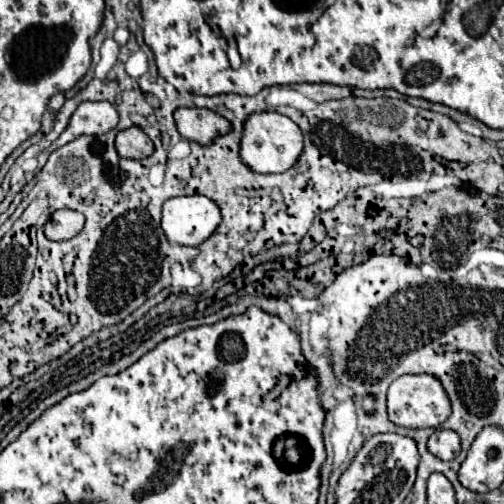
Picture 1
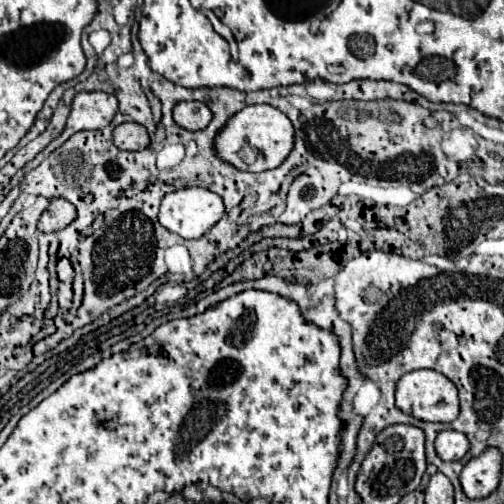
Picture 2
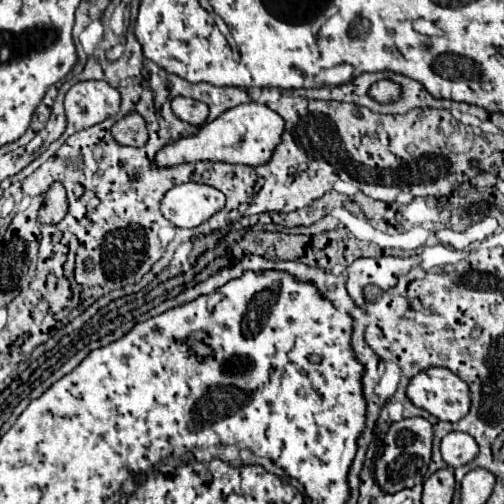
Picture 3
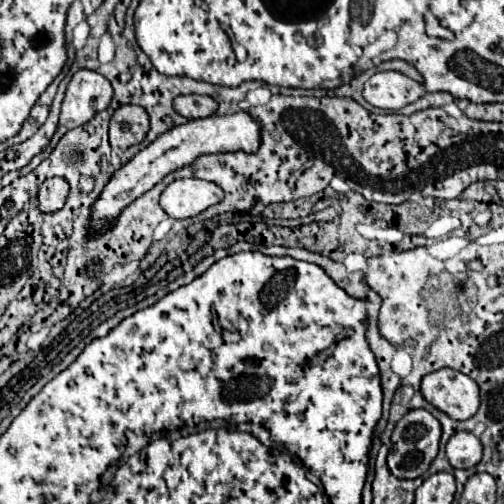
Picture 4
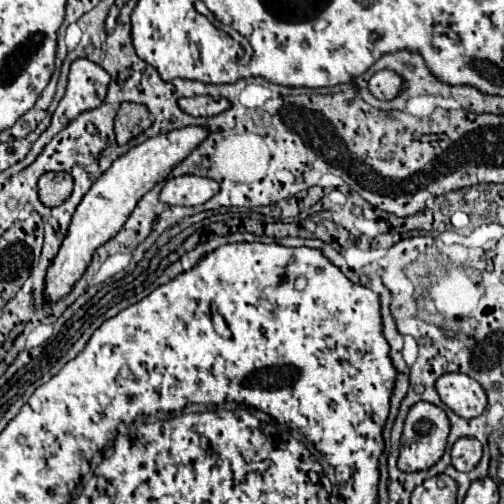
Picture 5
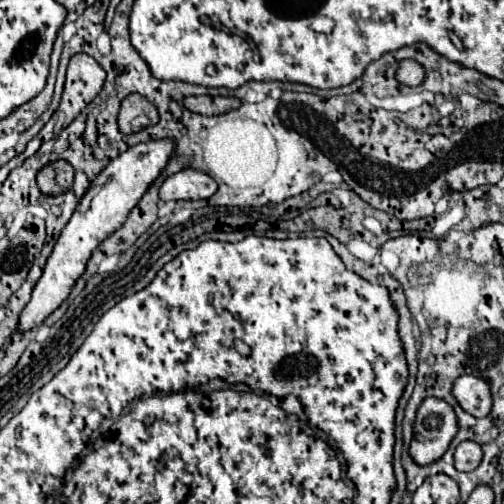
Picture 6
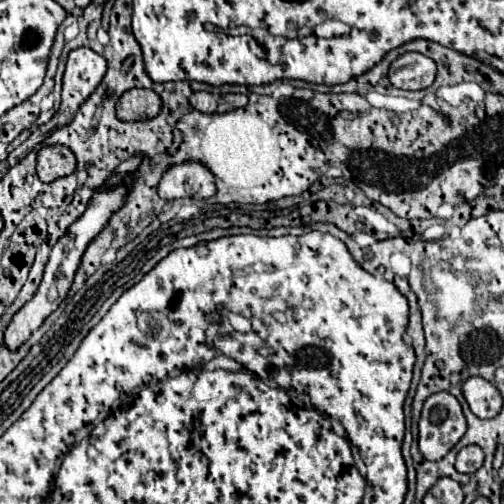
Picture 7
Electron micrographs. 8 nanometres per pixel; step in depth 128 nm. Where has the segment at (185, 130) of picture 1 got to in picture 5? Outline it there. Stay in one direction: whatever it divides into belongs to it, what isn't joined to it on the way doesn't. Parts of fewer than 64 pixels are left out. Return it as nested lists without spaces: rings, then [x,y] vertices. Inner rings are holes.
[[[192,96],[192,98],[180,98],[178,106],[190,114],[190,116],[202,116],[210,118],[230,108],[230,102],[226,98],[212,98],[212,96]]]

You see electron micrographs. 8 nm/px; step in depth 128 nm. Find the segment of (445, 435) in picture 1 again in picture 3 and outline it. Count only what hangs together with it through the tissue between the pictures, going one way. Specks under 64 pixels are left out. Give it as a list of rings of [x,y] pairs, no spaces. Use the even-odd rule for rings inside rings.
[[[448,432],[442,438],[440,452],[442,452],[442,458],[448,466],[458,468],[458,466],[464,466],[476,458],[478,444],[466,432]]]

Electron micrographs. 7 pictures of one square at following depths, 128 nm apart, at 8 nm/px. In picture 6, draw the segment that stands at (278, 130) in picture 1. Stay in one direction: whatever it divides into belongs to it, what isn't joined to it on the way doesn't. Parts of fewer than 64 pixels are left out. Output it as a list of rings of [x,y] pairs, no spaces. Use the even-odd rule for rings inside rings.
[[[162,138],[162,140],[150,140],[136,144],[122,152],[118,158],[114,158],[90,184],[86,196],[80,200],[78,210],[74,210],[70,222],[64,226],[46,266],[40,276],[40,280],[34,286],[32,300],[24,308],[20,316],[20,330],[26,332],[38,324],[46,316],[50,316],[68,296],[76,280],[86,270],[86,262],[92,256],[92,252],[98,248],[102,240],[106,240],[110,234],[114,234],[128,218],[130,210],[138,204],[146,188],[160,176],[166,162],[174,156],[174,140]]]

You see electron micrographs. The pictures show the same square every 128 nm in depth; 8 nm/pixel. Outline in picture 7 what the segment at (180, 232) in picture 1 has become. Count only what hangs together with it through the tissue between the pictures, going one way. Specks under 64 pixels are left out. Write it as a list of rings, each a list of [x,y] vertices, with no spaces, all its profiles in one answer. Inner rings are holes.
[[[196,162],[176,164],[168,168],[168,172],[164,172],[158,184],[158,194],[164,200],[210,198],[216,194],[214,176],[212,172],[208,172],[208,168]]]

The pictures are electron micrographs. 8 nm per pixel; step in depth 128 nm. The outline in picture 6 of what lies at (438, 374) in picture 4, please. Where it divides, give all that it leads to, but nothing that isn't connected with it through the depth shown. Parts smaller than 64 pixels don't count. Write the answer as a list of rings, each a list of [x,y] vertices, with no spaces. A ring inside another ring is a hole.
[[[460,376],[454,380],[452,396],[462,406],[464,412],[484,418],[492,410],[492,394],[488,384],[476,376]]]

